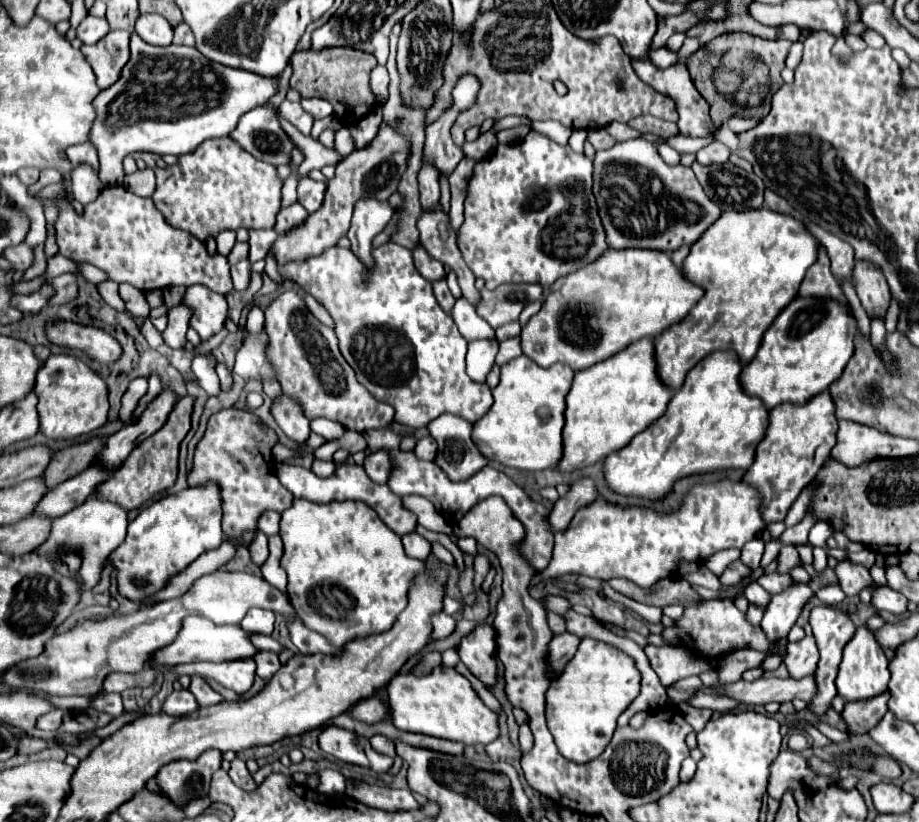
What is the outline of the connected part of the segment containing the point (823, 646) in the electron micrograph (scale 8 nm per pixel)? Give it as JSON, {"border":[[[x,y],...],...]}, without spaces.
{"border":[[[819,604],[811,610],[809,616],[809,624],[813,628],[813,636],[817,640],[817,648],[821,652],[821,660],[817,664],[817,672],[815,672],[815,680],[817,680],[817,694],[815,700],[811,702],[811,710],[815,714],[823,714],[825,710],[831,708],[831,700],[837,696],[837,688],[835,688],[835,676],[839,670],[839,662],[841,662],[841,654],[845,644],[853,638],[855,634],[855,624],[851,620],[851,616],[839,608],[839,606],[827,606],[827,604]]]}

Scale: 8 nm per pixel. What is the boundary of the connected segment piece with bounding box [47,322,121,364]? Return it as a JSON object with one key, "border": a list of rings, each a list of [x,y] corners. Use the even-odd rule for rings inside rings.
{"border":[[[57,322],[47,326],[47,338],[53,344],[87,352],[101,364],[111,364],[121,356],[121,346],[115,338],[99,328],[81,326],[75,322]]]}

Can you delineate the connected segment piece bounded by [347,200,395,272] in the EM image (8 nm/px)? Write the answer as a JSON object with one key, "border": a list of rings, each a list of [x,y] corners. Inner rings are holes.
{"border":[[[359,200],[355,204],[351,228],[347,232],[347,238],[351,240],[351,252],[365,264],[365,268],[371,272],[375,266],[373,260],[373,238],[385,228],[385,224],[393,216],[393,208],[389,202],[379,200]]]}

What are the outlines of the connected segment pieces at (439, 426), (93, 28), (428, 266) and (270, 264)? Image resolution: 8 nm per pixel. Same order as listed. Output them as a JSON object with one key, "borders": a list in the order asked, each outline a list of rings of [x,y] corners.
{"borders":[[[[443,414],[427,426],[439,444],[435,462],[451,480],[467,480],[489,464],[471,440],[471,426],[473,424],[467,424],[467,420],[459,420],[459,416],[451,414]]],[[[85,16],[83,22],[77,26],[77,38],[83,40],[83,44],[95,44],[99,42],[105,34],[109,32],[107,18],[95,18],[95,16]]],[[[417,246],[417,248],[413,250],[413,260],[415,260],[415,268],[419,270],[419,274],[421,274],[423,278],[427,278],[427,280],[437,282],[437,280],[443,280],[443,278],[447,276],[445,266],[443,266],[441,262],[433,260],[433,258],[425,252],[423,246]]],[[[272,246],[270,247],[266,257],[265,257],[265,272],[269,275],[269,277],[276,282],[278,285],[281,285],[283,282],[283,279],[277,272],[277,264],[274,259],[273,253],[272,253]]]]}

